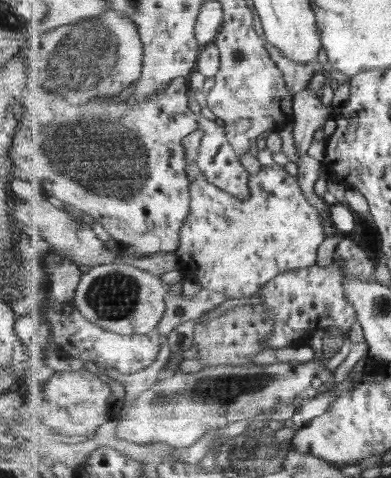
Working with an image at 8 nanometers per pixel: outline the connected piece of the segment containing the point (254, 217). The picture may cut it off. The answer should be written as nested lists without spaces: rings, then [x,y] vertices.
[[[197,129],[184,138],[189,160],[189,179],[192,180],[192,208],[181,230],[181,246],[176,253],[191,279],[199,282],[204,290],[221,292],[227,299],[249,299],[259,294],[261,288],[276,276],[317,265],[318,252],[325,240],[324,216],[305,198],[296,176],[291,176],[285,166],[274,163],[252,175],[249,199],[227,194],[220,186],[209,182],[197,166],[204,133]]]

